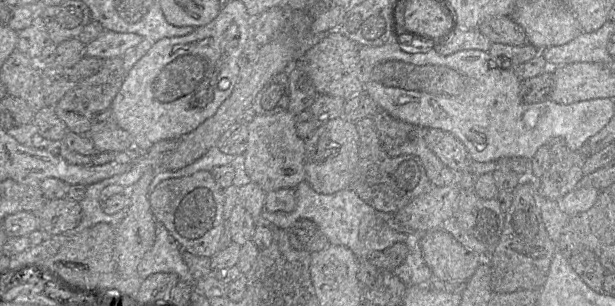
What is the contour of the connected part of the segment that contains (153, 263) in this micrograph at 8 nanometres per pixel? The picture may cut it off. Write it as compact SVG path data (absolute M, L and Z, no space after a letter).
M156 222L154 244L141 259L137 274L143 280L155 273L173 273L180 281L192 283L194 286L195 280L183 260L182 251L166 228Z

